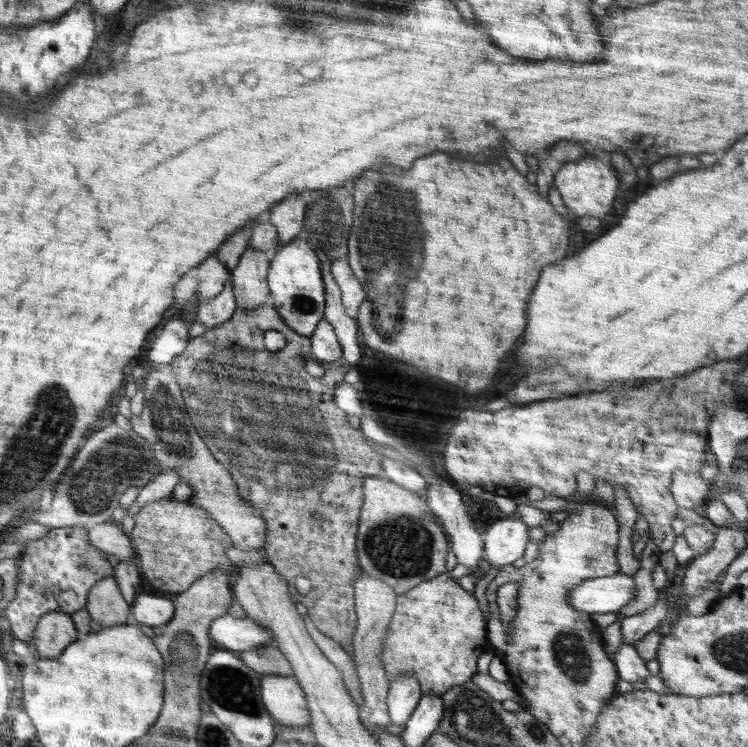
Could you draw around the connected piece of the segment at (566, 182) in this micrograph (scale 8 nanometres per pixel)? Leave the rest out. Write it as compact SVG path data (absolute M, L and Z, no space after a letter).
M582 158L578 162L564 164L556 178L556 188L562 194L565 205L580 217L604 216L612 208L612 202L616 200L616 188L618 188L618 176L612 166L606 162L600 162L598 158Z

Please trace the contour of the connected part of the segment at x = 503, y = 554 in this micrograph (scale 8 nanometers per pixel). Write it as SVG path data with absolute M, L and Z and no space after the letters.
M520 518L500 519L483 533L483 558L492 566L510 568L512 562L524 556L529 542L529 528Z

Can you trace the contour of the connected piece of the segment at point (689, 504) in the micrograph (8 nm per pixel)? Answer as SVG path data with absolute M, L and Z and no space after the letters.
M675 471L671 484L671 494L677 507L694 510L706 504L709 492L708 483L702 479L700 472Z

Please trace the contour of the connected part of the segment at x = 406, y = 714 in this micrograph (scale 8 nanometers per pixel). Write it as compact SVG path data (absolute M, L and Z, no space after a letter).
M414 673L400 675L388 683L386 702L391 723L405 724L421 699L421 686Z

